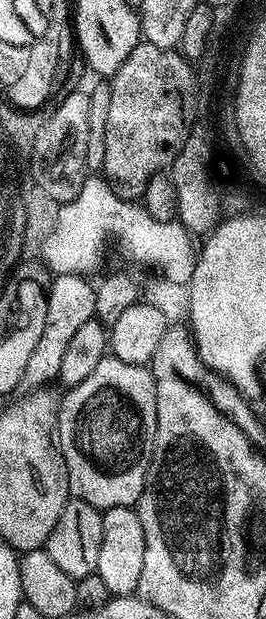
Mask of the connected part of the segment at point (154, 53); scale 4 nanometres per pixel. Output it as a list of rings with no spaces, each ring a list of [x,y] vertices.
[[[145,40],[112,74],[112,80],[109,82],[112,99],[108,106],[108,127],[104,131],[104,163],[101,172],[119,197],[141,198],[152,178],[169,170],[176,157],[180,155],[178,145],[182,145],[182,133],[186,133],[186,129],[182,129],[181,115],[195,86],[197,86],[195,66],[178,49],[156,47]]]

